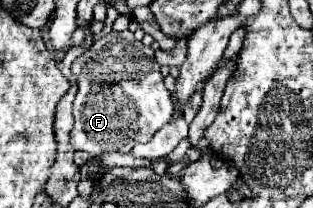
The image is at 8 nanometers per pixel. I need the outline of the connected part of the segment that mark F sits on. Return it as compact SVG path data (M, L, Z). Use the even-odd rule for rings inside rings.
M123 31L123 33L111 33L105 39L97 41L97 45L87 51L87 55L81 55L73 61L71 71L77 79L79 91L73 101L73 129L71 129L71 143L75 151L87 151L89 155L101 155L101 153L129 153L133 145L137 143L147 143L161 125L165 125L171 115L173 115L173 103L171 103L171 93L163 85L163 75L159 69L149 67L159 67L155 61L153 49L135 41L133 33ZM87 73L87 85L91 85L91 93L83 93L83 75Z

